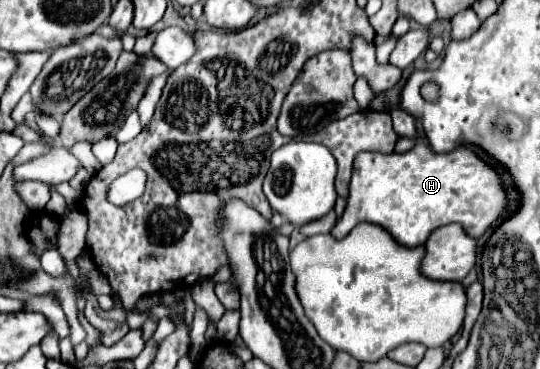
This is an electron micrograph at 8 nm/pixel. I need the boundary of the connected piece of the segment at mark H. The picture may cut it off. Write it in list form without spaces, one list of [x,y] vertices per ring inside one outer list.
[[[417,143],[405,153],[359,153],[359,157],[355,157],[347,209],[343,217],[337,219],[337,225],[333,227],[331,235],[335,239],[343,239],[357,223],[367,221],[385,227],[401,245],[417,247],[423,245],[437,227],[461,223],[467,233],[471,233],[471,237],[481,239],[485,233],[495,231],[499,223],[509,217],[509,207],[511,203],[507,187],[503,185],[499,171],[491,163],[483,161],[471,147],[461,145],[449,153],[435,153],[425,143]]]

